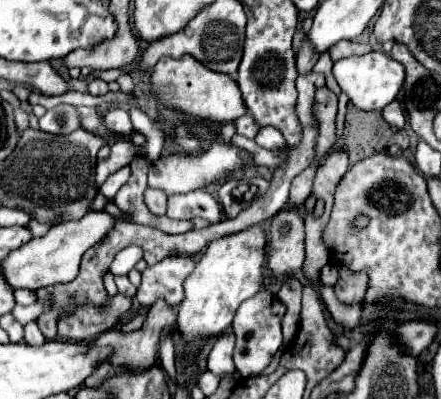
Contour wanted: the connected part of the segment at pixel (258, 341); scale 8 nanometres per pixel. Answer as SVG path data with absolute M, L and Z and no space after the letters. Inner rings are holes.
M259 291L251 299L247 299L233 321L233 331L237 335L235 351L233 351L233 363L235 369L241 373L243 379L259 375L275 355L275 351L281 345L281 317L285 313L285 305L269 291Z

